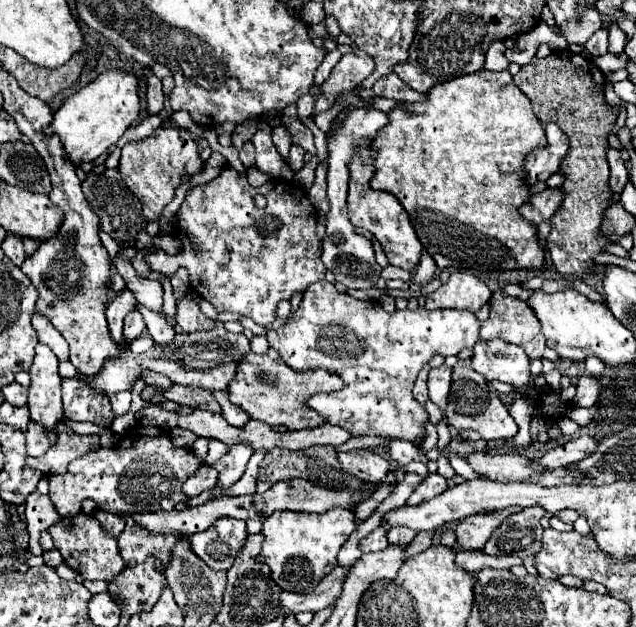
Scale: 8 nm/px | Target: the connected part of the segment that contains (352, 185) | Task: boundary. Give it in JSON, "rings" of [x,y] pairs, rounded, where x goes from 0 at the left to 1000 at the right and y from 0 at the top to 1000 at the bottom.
{"rings":[[[571,222],[568,231],[558,234],[558,244],[549,257],[549,308],[546,308],[549,349],[558,362],[571,362],[596,381],[615,423],[649,432],[659,423],[665,391],[656,381],[656,372],[643,352],[640,337],[631,330],[631,324],[615,308],[590,305],[580,298],[580,289],[583,289],[586,270],[590,270],[586,260],[590,260],[590,244],[583,238],[583,222]]]}

